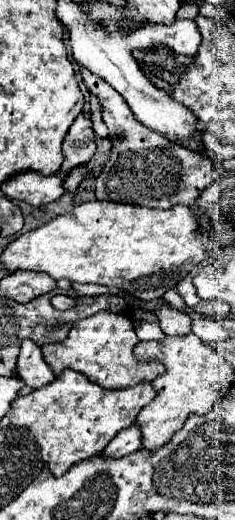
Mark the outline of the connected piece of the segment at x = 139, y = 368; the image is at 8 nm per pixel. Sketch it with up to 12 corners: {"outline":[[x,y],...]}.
{"outline":[[100,312],[42,354],[54,376],[72,368],[106,390],[164,374],[138,362],[132,322]]}

